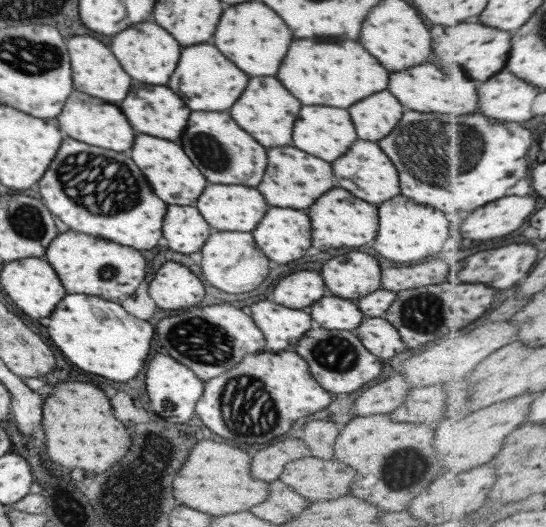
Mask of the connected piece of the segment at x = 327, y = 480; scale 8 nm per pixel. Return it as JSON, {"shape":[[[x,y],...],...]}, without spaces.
{"shape":[[[309,455],[288,462],[279,474],[285,482],[310,501],[333,500],[349,494],[356,472],[337,459],[320,459]]]}

